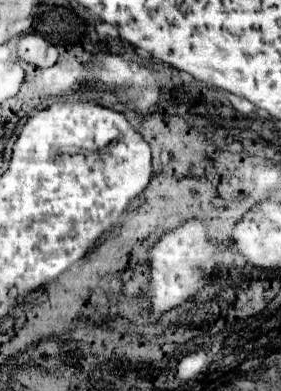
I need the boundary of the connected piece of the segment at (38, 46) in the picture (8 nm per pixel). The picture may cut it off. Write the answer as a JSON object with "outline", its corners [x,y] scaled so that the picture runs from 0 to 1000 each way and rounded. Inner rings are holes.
{"outline":[[[110,84],[110,90],[82,90],[60,120],[60,146],[75,156],[96,159],[139,174],[185,171],[206,151],[206,125],[189,120],[181,110],[167,110],[146,90]],[[167,125],[181,125],[181,141],[167,136]]]}

